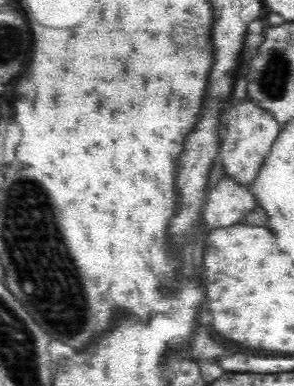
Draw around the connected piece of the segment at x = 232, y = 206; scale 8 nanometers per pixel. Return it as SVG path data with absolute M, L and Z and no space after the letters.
M226 175L221 176L208 194L207 206L204 206L201 216L202 227L227 229L243 222L256 206L249 185L240 186Z

